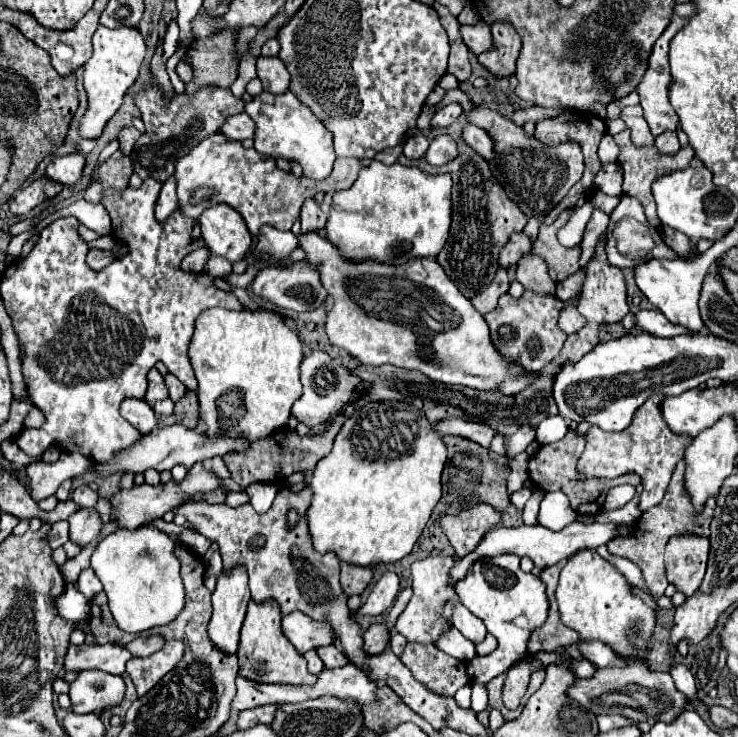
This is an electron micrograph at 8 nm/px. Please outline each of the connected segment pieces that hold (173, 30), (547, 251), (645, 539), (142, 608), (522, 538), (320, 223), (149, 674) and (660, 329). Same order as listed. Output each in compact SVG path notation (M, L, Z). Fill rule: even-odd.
M177 19L171 21L167 28L162 46L163 46L163 61L167 60L175 53L179 41L179 27Z
M571 210L561 212L551 226L541 224L539 236L533 244L533 252L539 254L547 262L549 274L551 274L555 284L563 282L565 278L569 278L571 274L575 274L579 270L579 250L581 250L581 246L575 246L575 248L569 250L569 248L563 248L557 242L557 230L567 224L569 214L571 214Z
M679 462L675 466L675 472L671 476L671 482L667 486L667 492L663 496L663 500L643 512L641 515L637 529L635 533L631 533L631 536L625 536L625 538L617 538L613 540L607 550L609 554L615 554L622 558L631 560L633 564L637 564L643 572L643 580L645 584L649 586L649 590L659 598L663 596L667 588L667 578L665 578L665 566L663 566L663 552L665 552L665 544L669 542L669 538L673 536L679 536L679 534L695 534L695 536L709 536L709 524L713 520L713 514L715 514L715 498L707 500L705 508L703 508L703 514L695 514L693 512L693 506L689 504L687 500L687 494L685 494L685 486L683 486L683 472L685 472L685 464Z
M153 524L135 532L115 530L97 544L91 568L105 586L111 614L121 630L139 634L155 626L165 626L183 610L185 590L179 576L181 564L173 552L175 546L177 542Z
M573 522L573 524L567 524L563 530L559 532L553 532L553 530L547 530L543 526L517 526L517 528L505 528L505 526L499 526L499 528L493 528L485 534L483 542L471 552L467 554L465 558L461 558L459 562L453 564L453 570L451 570L451 582L457 582L461 580L467 570L471 568L471 564L483 556L497 556L497 554L515 554L515 556L529 556L533 560L533 564L537 568L547 568L547 566L553 566L557 564L559 560L563 558L569 558L571 554L579 552L579 550L595 550L597 546L601 544L607 544L609 540L617 538L619 536L619 530L617 530L617 524L599 524L599 522L593 522L593 524L583 524L583 522Z
M309 198L301 208L301 232L321 232L325 228L327 216L321 212L317 202Z
M181 640L165 642L163 648L147 658L131 658L127 662L127 674L131 676L137 694L147 694L169 670L177 666L177 662L183 658L185 644Z
M641 310L635 314L635 318L637 318L637 324L653 336L673 338L679 334L687 334L687 328L679 328L677 324L671 324L659 310Z

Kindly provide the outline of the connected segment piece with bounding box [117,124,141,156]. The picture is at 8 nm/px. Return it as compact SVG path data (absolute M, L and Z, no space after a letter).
M127 124L125 128L121 128L121 132L119 132L119 136L117 136L117 142L119 142L119 148L123 150L125 156L131 154L133 144L135 144L135 140L137 140L139 136L141 136L141 132L139 132L135 126L131 126L131 124Z

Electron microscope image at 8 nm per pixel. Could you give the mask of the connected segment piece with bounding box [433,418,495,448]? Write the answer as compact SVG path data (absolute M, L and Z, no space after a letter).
M451 418L451 420L441 420L439 424L433 424L435 432L439 432L441 436L451 434L451 436L461 436L467 438L471 442L477 442L483 448L489 448L495 430L487 424L479 424L479 422L469 422L469 420L459 420L459 418Z

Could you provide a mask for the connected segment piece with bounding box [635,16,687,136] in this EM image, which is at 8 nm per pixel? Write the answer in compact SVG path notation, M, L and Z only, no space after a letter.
M673 16L671 24L665 28L665 32L659 36L659 40L655 42L653 50L651 50L651 56L649 56L649 66L647 66L647 72L643 76L643 80L639 82L639 86L635 88L637 94L639 94L639 100L641 100L641 108L643 108L643 116L651 128L651 134L653 136L659 136L661 132L665 130L675 130L677 128L677 114L673 112L671 108L671 102L669 102L669 86L671 86L671 72L669 72L669 44L673 40L673 36L687 24L687 18L681 18L681 16Z

